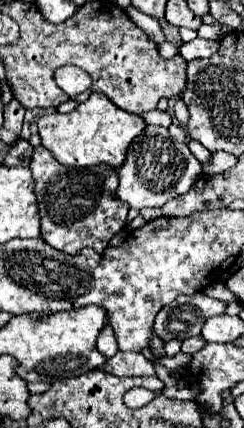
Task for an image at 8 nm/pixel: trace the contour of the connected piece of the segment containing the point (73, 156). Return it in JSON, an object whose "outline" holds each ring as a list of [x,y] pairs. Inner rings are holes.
{"outline":[[[100,92],[90,94],[90,98],[78,104],[76,110],[72,110],[70,114],[60,114],[60,112],[44,114],[38,118],[36,124],[38,124],[38,134],[42,138],[42,146],[52,150],[52,154],[60,164],[72,168],[108,164],[114,170],[122,166],[132,138],[136,138],[146,126],[142,116],[124,112]]]}

